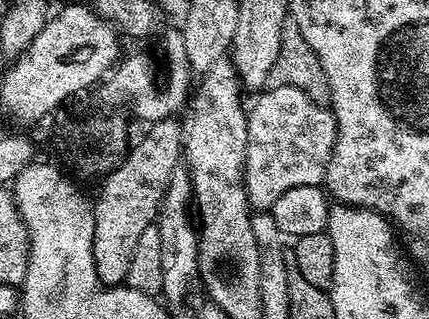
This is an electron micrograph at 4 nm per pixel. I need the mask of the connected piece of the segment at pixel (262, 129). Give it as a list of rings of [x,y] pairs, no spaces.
[[[274,85],[255,97],[246,118],[246,198],[255,210],[269,211],[284,191],[325,182],[338,128],[326,105],[318,105],[296,87]]]

